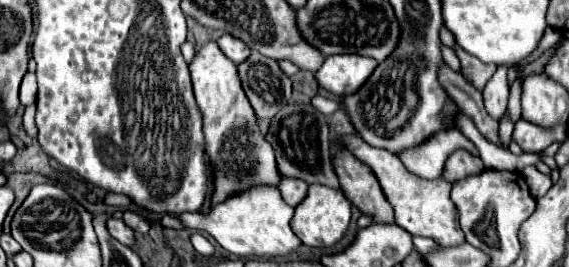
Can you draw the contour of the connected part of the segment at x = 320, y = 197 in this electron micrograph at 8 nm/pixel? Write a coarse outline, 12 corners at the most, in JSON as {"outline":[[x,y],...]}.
{"outline":[[309,185],[291,229],[309,247],[345,235],[351,201],[339,189]]}

